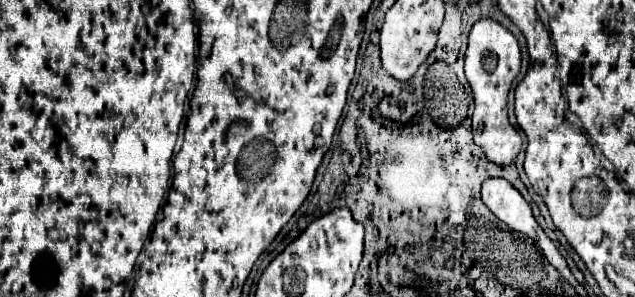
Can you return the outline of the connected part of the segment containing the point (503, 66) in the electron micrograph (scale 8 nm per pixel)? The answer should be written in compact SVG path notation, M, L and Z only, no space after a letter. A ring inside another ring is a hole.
M482 17L472 25L466 49L466 79L472 87L474 97L474 117L472 117L474 143L482 147L482 151L492 163L498 165L512 163L522 147L522 139L510 125L506 113L506 97L512 81L520 73L520 65L522 53L518 39L506 27L502 27L498 21L490 17ZM478 125L482 125L482 131L478 129Z

